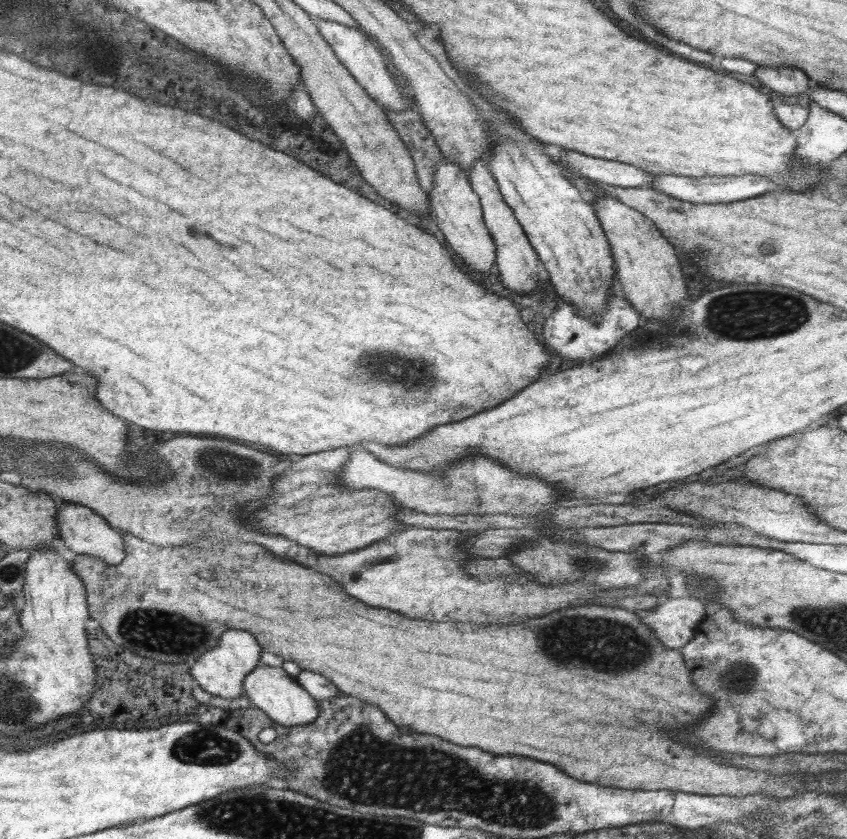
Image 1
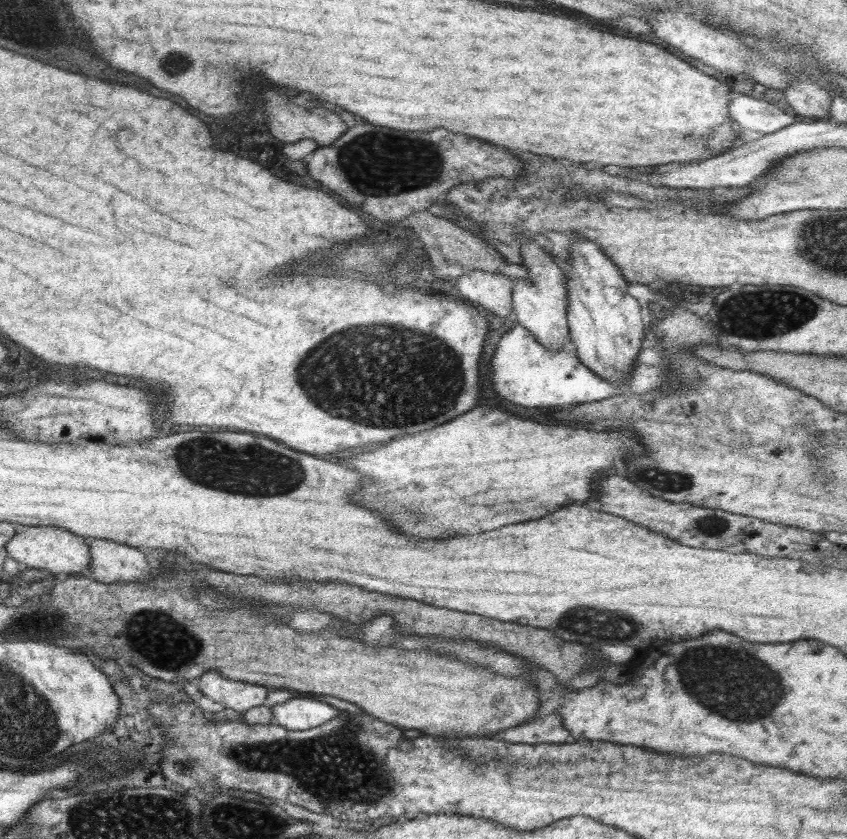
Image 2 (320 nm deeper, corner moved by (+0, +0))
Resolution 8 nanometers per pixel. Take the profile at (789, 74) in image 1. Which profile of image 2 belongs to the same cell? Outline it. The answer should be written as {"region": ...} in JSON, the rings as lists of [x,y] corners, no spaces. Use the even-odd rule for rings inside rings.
{"region":[[[797,79],[788,84],[788,87],[782,92],[786,95],[787,103],[794,109],[798,119],[828,119],[831,96],[826,94],[826,90],[816,83],[806,79]]]}

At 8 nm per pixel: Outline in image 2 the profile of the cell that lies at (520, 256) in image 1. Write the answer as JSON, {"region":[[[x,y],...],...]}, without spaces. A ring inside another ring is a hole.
{"region":[[[522,238],[523,244],[517,251],[516,261],[528,273],[525,280],[516,281],[513,286],[512,302],[514,316],[520,325],[527,328],[533,337],[548,350],[569,348],[569,326],[567,323],[567,278],[565,272],[558,267],[556,260],[536,246],[531,240]]]}

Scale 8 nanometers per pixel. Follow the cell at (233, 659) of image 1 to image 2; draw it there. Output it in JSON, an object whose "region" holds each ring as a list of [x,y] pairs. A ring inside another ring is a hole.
{"region":[[[217,670],[205,672],[200,677],[197,687],[204,697],[240,713],[266,704],[268,695],[268,690],[264,686],[224,678]]]}

